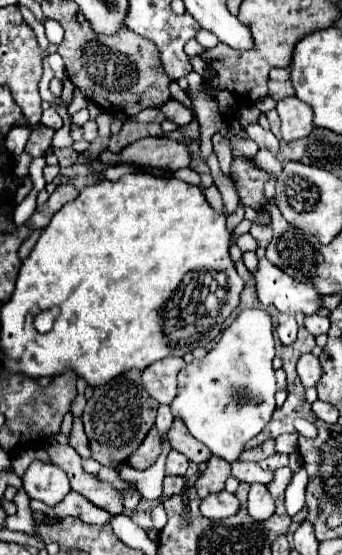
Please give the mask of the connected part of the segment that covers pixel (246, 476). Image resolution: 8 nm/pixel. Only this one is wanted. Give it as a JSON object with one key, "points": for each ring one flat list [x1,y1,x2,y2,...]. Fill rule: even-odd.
{"points":[[242,460,232,462,232,476,238,478,240,482,262,482,262,484,268,484,272,480,272,472,262,470,256,462,242,462]]}

